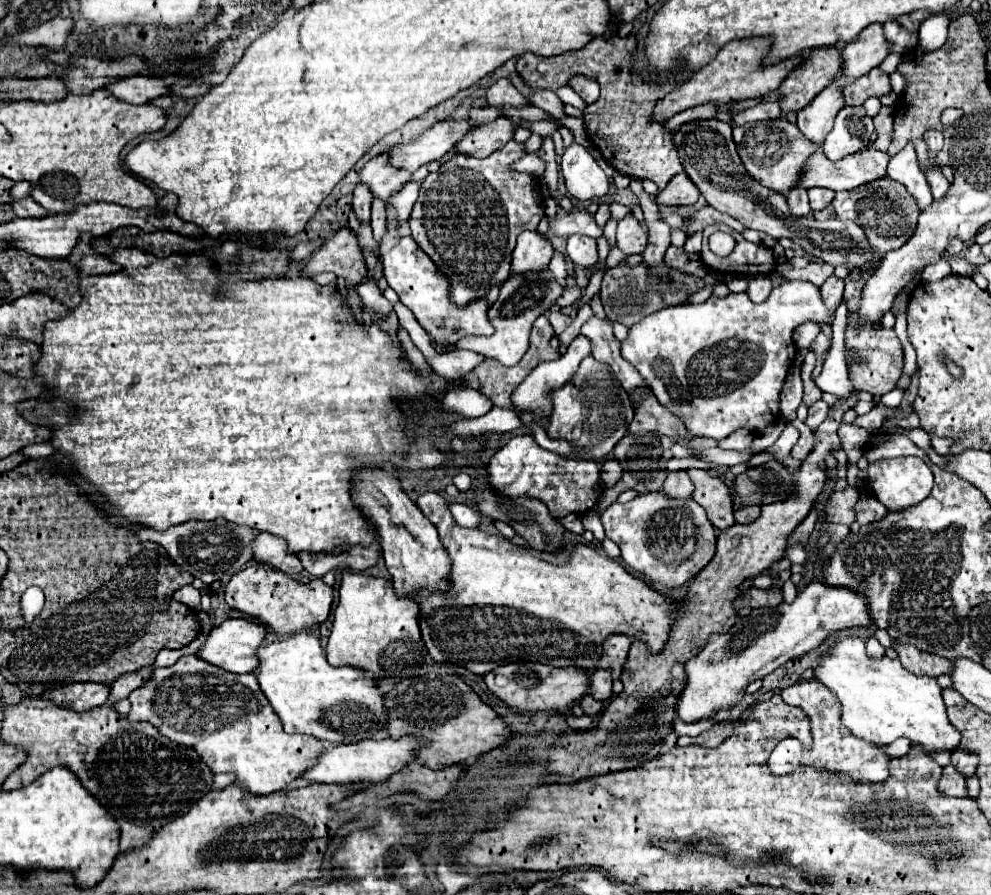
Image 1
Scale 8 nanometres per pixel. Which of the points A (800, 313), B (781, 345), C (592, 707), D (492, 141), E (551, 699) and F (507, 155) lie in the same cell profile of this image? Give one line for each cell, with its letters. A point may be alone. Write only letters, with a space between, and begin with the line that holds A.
A B
C
D
E
F

